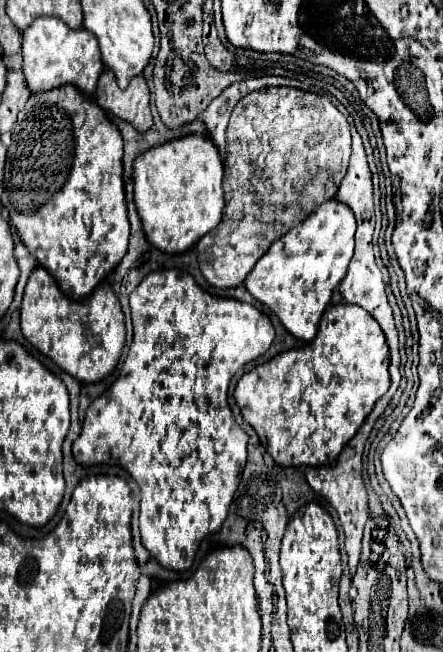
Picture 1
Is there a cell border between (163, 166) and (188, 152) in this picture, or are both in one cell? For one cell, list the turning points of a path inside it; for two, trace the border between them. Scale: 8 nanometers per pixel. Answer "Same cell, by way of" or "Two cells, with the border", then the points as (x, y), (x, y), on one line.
Same cell, by way of (163, 170), (179, 158)

